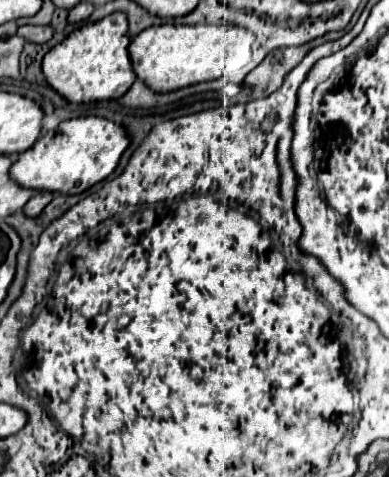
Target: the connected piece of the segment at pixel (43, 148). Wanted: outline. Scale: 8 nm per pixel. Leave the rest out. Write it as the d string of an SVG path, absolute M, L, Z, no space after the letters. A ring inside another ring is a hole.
M78 117L60 123L54 131L40 137L32 149L24 151L12 165L14 181L28 189L76 195L104 181L120 163L122 153L130 145L130 131L104 117Z

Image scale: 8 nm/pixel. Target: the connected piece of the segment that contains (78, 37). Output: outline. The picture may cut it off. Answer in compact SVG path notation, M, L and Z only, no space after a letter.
M118 11L104 17L102 21L88 23L70 33L62 43L58 43L46 53L42 61L42 71L52 89L56 89L62 97L66 97L72 103L118 99L138 79L132 69L128 45L128 19Z

